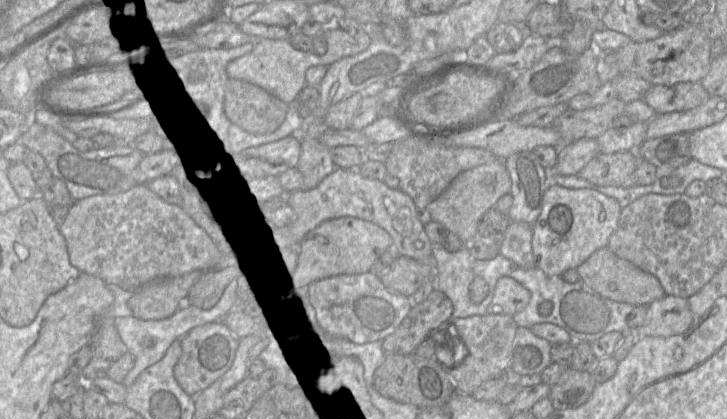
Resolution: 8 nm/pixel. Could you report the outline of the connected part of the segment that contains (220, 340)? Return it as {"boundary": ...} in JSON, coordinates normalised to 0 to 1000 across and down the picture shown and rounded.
{"boundary":[[[307,766],[289,768],[261,788],[249,809],[250,845],[239,876],[239,900],[261,945],[287,924],[318,876],[329,826],[326,807]]]}

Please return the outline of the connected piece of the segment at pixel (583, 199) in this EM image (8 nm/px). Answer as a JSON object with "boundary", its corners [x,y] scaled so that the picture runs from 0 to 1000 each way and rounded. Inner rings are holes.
{"boundary":[[[757,439],[750,453],[746,475],[746,504],[733,537],[733,568],[732,568],[732,599],[736,618],[736,632],[739,640],[744,642],[750,654],[755,659],[772,659],[774,649],[783,642],[792,642],[801,632],[818,599],[836,589],[836,580],[840,561],[847,549],[850,527],[854,513],[854,492],[850,480],[845,473],[834,468],[827,458],[816,451],[802,449],[802,451],[784,451],[770,444],[768,439]]]}

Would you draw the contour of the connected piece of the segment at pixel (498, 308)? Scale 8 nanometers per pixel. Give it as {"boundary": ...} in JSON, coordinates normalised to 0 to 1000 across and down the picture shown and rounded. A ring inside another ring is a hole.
{"boundary":[[[702,661],[688,663],[680,706],[670,735],[671,752],[702,752],[718,742],[729,721],[730,699],[713,671]]]}

